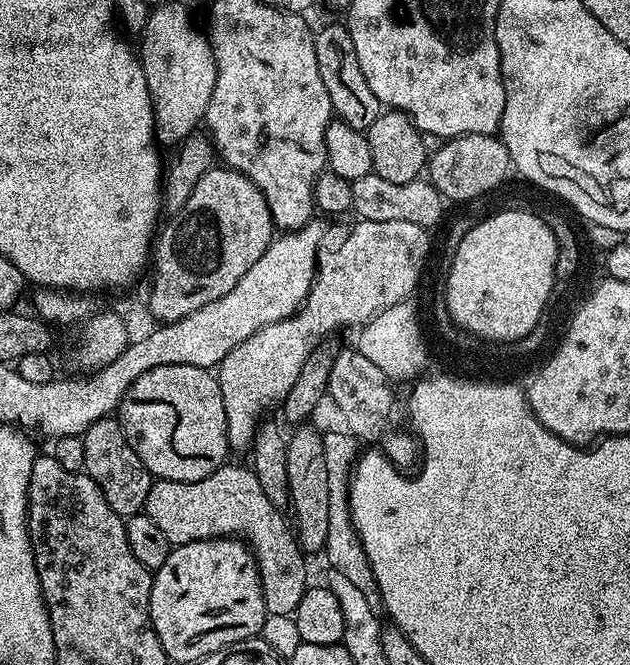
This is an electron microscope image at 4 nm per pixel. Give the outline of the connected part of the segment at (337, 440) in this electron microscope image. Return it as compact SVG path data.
M327 430L322 434L323 449L325 451L327 482L329 483L329 531L326 534L326 546L323 557L326 558L327 567L345 575L347 579L362 594L369 598L377 595L377 584L374 582L373 571L369 566L365 550L357 537L355 528L351 523L351 512L349 510L348 482L352 463L355 461L360 446L357 446L357 437L347 431Z

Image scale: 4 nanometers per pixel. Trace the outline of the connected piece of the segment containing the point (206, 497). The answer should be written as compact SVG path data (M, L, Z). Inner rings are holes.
M224 463L218 470L214 470L198 482L153 479L150 494L146 494L143 515L158 522L162 534L166 534L166 538L173 546L209 538L242 538L252 549L252 557L255 558L260 571L260 597L264 603L265 613L292 616L298 610L298 602L302 602L302 594L310 587L308 568L304 565L306 553L296 541L295 531L290 527L285 513L276 508L262 490L253 469L232 463Z

